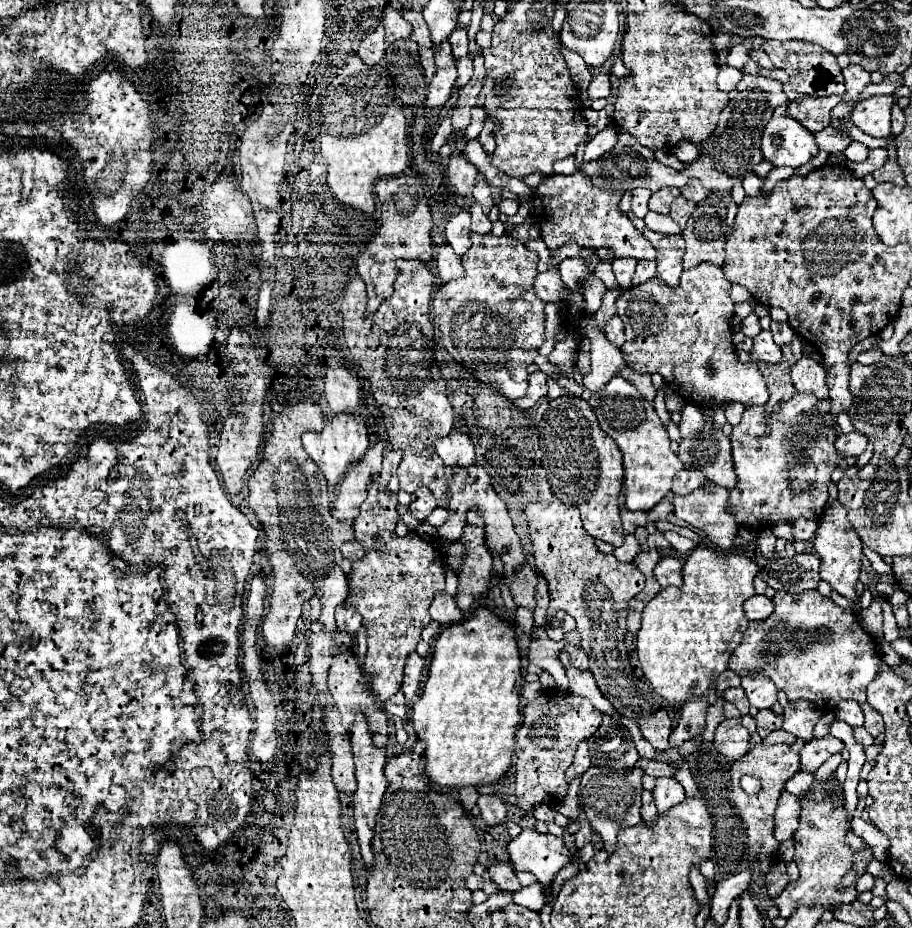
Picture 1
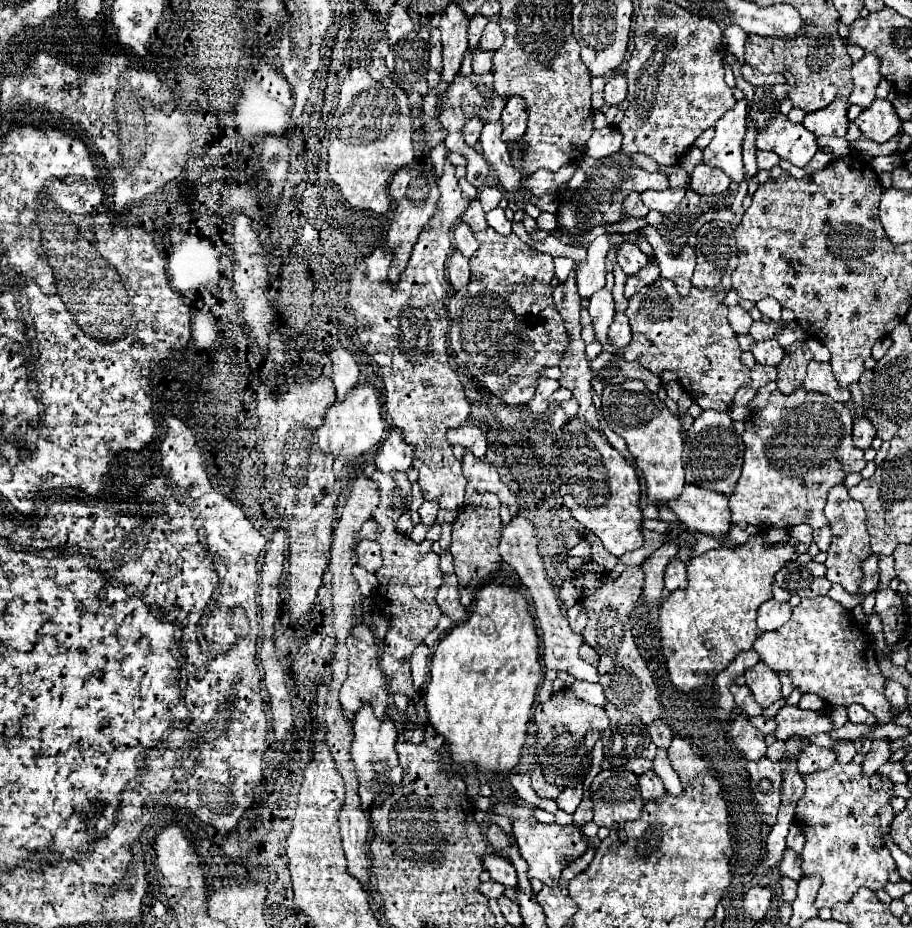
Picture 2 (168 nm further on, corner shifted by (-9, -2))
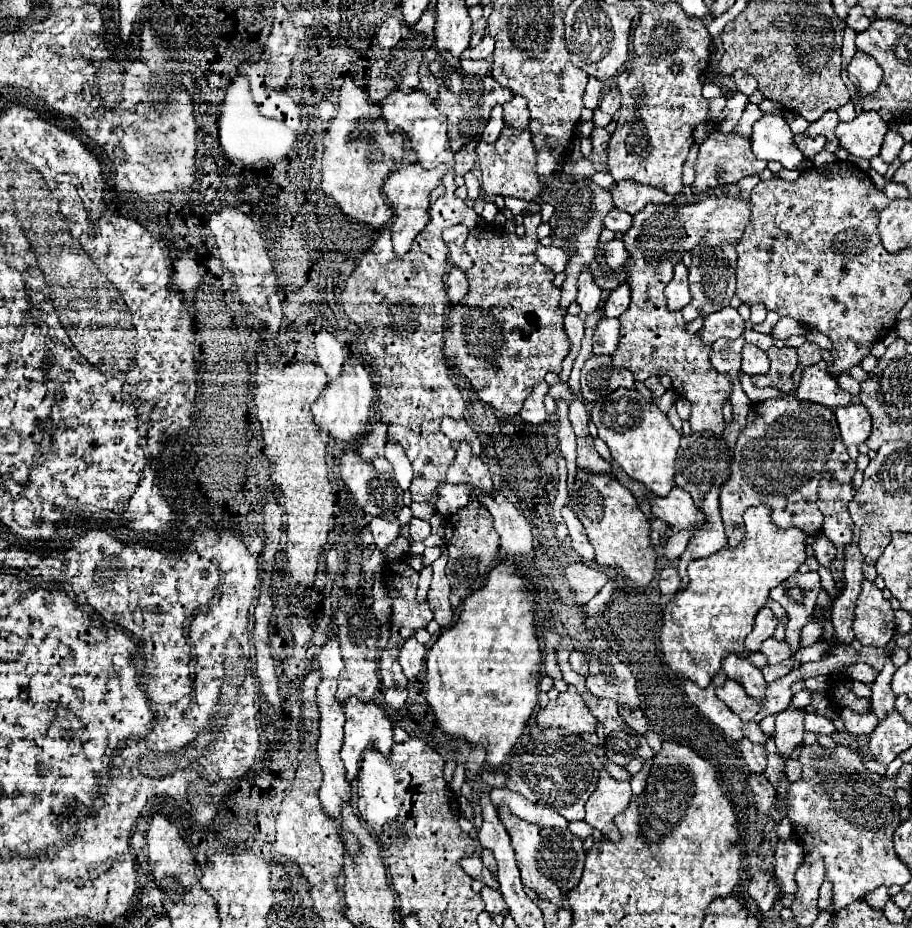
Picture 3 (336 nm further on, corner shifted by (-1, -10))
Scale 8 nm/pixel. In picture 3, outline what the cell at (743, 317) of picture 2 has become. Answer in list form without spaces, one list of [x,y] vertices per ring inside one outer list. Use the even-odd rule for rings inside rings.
[[[725,308],[725,310],[719,310],[711,316],[707,316],[703,320],[703,326],[701,330],[697,332],[703,340],[703,344],[713,344],[717,338],[739,338],[745,330],[745,324],[739,316],[739,312],[735,308]]]

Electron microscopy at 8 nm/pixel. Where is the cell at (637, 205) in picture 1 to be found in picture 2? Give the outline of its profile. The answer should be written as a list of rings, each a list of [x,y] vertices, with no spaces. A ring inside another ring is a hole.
[[[639,192],[629,194],[629,196],[625,198],[625,202],[623,202],[623,208],[627,210],[629,216],[635,216],[635,218],[645,218],[647,212],[649,212],[649,208],[641,202],[641,194],[639,194]]]

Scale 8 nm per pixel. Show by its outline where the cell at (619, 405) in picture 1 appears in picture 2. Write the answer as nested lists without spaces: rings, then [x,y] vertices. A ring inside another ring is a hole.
[[[627,380],[623,384],[611,384],[603,390],[603,416],[613,432],[617,432],[633,454],[637,468],[645,474],[647,480],[647,502],[649,504],[667,504],[677,498],[685,484],[685,470],[681,460],[683,440],[679,418],[673,416],[667,406],[649,392],[641,380]]]

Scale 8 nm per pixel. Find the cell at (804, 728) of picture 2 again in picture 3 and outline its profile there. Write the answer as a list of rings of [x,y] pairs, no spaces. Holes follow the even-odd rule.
[[[807,714],[805,716],[805,730],[809,732],[815,732],[815,734],[835,734],[835,724],[825,718],[825,716],[819,716],[819,714]]]

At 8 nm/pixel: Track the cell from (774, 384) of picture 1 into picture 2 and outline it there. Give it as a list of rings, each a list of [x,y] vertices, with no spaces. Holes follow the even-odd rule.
[[[795,342],[785,348],[785,358],[777,366],[777,380],[775,380],[777,388],[783,394],[793,394],[797,388],[801,388],[809,360],[813,360],[813,354],[805,346],[805,342]]]

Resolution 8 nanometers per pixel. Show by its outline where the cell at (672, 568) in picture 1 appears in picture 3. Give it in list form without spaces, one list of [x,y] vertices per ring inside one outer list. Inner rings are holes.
[[[663,568],[659,574],[659,590],[661,594],[675,594],[679,590],[681,578],[677,574],[677,568]]]

